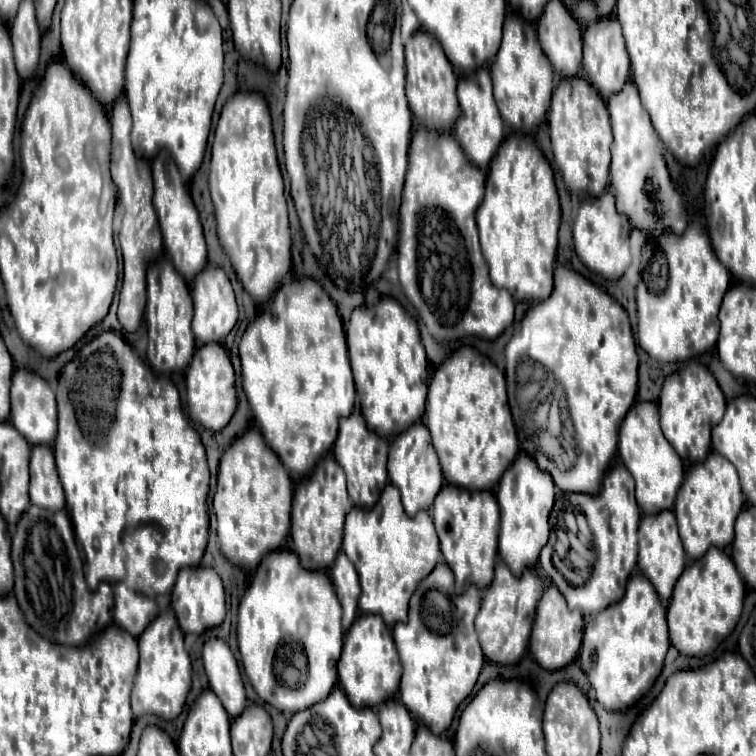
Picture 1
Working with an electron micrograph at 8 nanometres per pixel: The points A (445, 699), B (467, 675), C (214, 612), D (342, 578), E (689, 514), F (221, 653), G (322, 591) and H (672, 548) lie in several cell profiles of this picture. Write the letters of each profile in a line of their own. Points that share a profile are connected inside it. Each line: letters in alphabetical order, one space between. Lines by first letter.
A B
C
D
E
F
G
H

